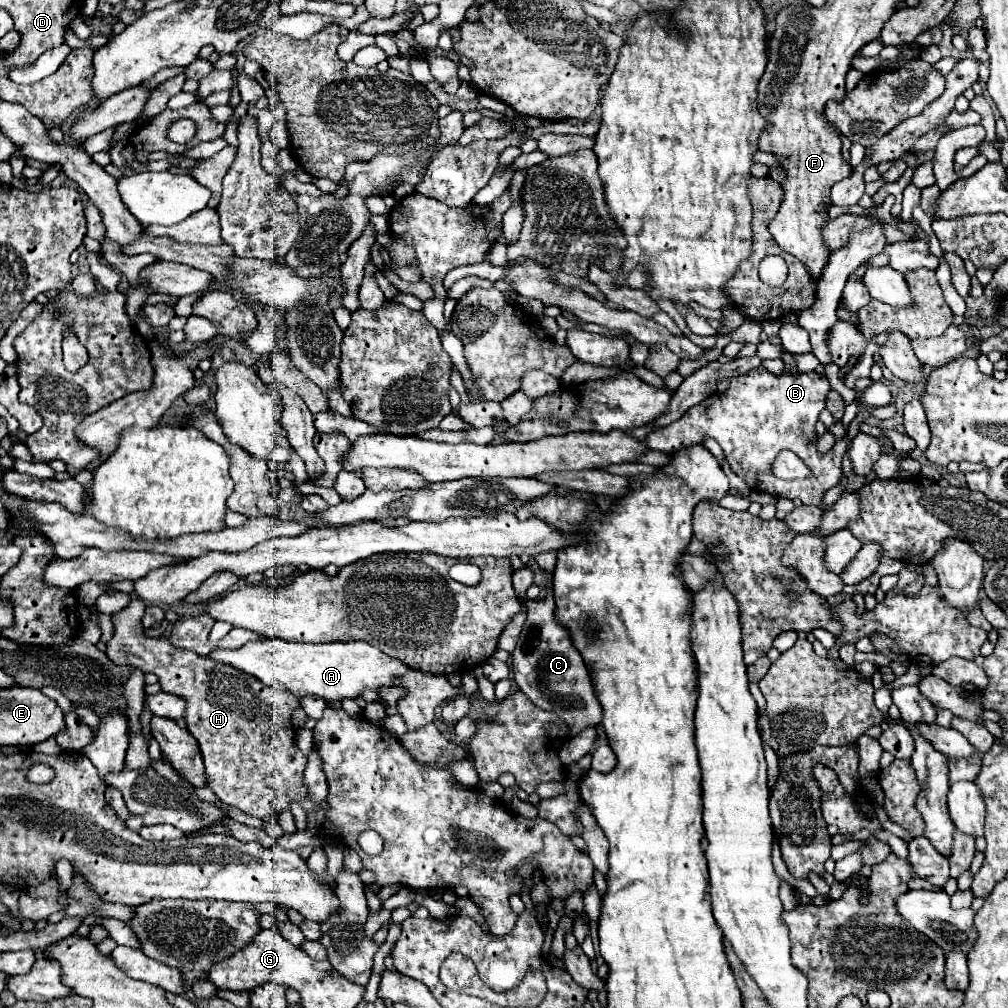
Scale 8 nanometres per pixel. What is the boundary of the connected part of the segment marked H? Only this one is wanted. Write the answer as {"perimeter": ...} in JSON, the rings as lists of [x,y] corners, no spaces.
{"perimeter":[[[135,597],[129,603],[129,607],[111,617],[115,625],[115,635],[107,643],[105,653],[117,665],[131,665],[139,667],[143,673],[155,673],[159,677],[161,691],[185,699],[187,709],[183,719],[187,721],[189,733],[197,739],[201,747],[205,759],[205,771],[209,775],[209,789],[219,797],[219,801],[259,819],[263,815],[269,815],[271,811],[287,811],[293,801],[301,803],[305,813],[313,813],[315,803],[311,803],[307,787],[303,783],[303,771],[307,759],[295,745],[295,731],[291,731],[291,713],[299,707],[299,699],[291,695],[285,687],[269,687],[265,683],[259,683],[259,679],[255,679],[253,675],[235,671],[225,663],[215,663],[215,659],[201,657],[189,649],[179,649],[167,637],[147,637],[142,631],[139,617],[143,615],[143,611],[145,603]]]}

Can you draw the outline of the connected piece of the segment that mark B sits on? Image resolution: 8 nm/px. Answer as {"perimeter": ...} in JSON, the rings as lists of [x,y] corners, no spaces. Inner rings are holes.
{"perimeter":[[[757,367],[747,375],[733,377],[725,393],[707,397],[699,405],[691,407],[679,421],[651,431],[647,437],[649,449],[675,453],[693,443],[703,443],[705,437],[713,437],[723,447],[731,469],[749,485],[751,491],[763,491],[787,499],[799,497],[803,505],[821,505],[823,495],[843,479],[841,461],[849,445],[849,439],[841,439],[827,455],[821,455],[815,449],[815,423],[819,413],[825,409],[825,397],[829,391],[831,385],[827,377],[817,375],[815,371],[793,373],[785,367],[781,375],[775,375],[763,367]],[[783,449],[791,449],[797,457],[801,457],[813,477],[801,481],[777,479],[771,473],[771,463]]]}

